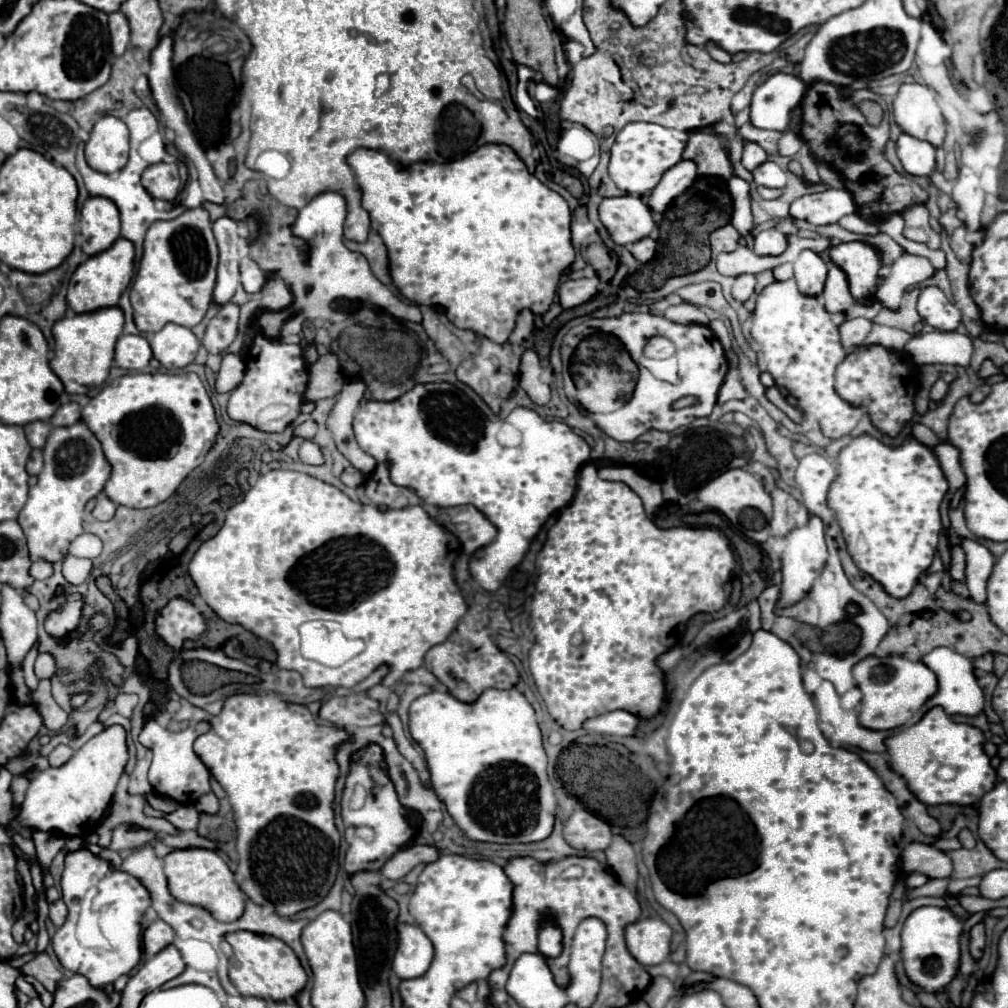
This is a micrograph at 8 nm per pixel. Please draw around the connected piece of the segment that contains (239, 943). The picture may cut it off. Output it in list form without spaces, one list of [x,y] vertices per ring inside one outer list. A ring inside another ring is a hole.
[[[253,931],[227,933],[225,939],[233,947],[229,979],[233,981],[233,985],[241,995],[253,995],[253,997],[263,997],[271,1001],[285,1001],[295,997],[307,983],[307,975],[299,959],[281,939],[253,933]]]

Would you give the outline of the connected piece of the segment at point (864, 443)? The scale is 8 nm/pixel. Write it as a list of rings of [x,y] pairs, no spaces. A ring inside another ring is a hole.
[[[861,435],[841,449],[837,463],[839,475],[829,489],[827,503],[835,511],[835,519],[843,531],[853,561],[861,571],[869,573],[875,581],[879,581],[889,595],[893,597],[909,595],[913,585],[931,565],[939,543],[941,531],[939,505],[943,495],[947,493],[947,479],[939,467],[937,457],[929,447],[921,445],[915,439],[905,441],[903,447],[891,449],[869,435]]]

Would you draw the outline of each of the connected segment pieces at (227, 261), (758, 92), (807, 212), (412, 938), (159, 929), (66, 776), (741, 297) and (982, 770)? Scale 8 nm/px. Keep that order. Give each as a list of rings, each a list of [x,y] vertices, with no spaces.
[[[221,217],[213,223],[213,233],[219,245],[219,269],[213,299],[225,305],[239,287],[239,249],[241,237],[237,235],[237,223],[229,217]]]
[[[779,73],[779,77],[769,77],[753,93],[751,123],[759,129],[775,129],[775,131],[787,129],[789,127],[789,113],[795,105],[799,105],[799,99],[803,99],[805,87],[807,87],[805,81],[790,74]]]
[[[825,189],[823,193],[811,193],[793,201],[789,211],[795,219],[813,225],[831,225],[843,215],[855,213],[855,199],[851,199],[847,189]]]
[[[399,923],[399,943],[393,959],[393,973],[399,979],[421,977],[433,959],[433,945],[429,937],[409,923]]]
[[[161,919],[153,921],[145,929],[145,933],[143,933],[143,949],[145,949],[145,955],[151,957],[151,955],[163,951],[163,947],[169,947],[173,943],[173,939],[175,939],[175,933],[173,933],[173,929],[167,923],[163,923]]]
[[[121,725],[105,727],[99,735],[89,739],[75,755],[61,767],[49,767],[41,771],[25,793],[21,813],[17,821],[23,827],[35,827],[41,831],[55,831],[71,837],[91,835],[97,829],[103,811],[109,807],[119,777],[125,771],[127,753],[127,733]]]
[[[739,275],[733,283],[733,289],[731,289],[731,295],[737,299],[737,301],[747,301],[753,293],[753,287],[755,287],[755,275]]]
[[[941,707],[931,709],[917,725],[885,741],[891,769],[907,779],[909,789],[925,805],[975,805],[995,785],[995,769],[983,751],[983,733],[967,723],[955,723]]]

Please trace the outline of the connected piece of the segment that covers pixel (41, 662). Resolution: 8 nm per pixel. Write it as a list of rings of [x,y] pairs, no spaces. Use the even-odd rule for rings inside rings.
[[[39,653],[35,661],[35,675],[39,679],[51,679],[53,673],[55,673],[55,657],[51,653]]]

